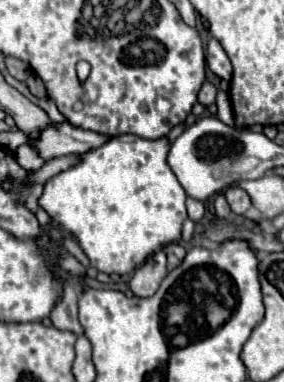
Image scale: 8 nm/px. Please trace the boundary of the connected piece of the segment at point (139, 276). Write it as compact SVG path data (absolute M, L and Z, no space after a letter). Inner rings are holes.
M164 250L156 252L156 256L152 256L152 260L148 260L148 264L144 264L140 270L134 272L134 276L130 280L132 294L140 296L140 298L154 296L154 292L158 290L164 276L180 264L181 262L171 263L171 261L168 263Z

